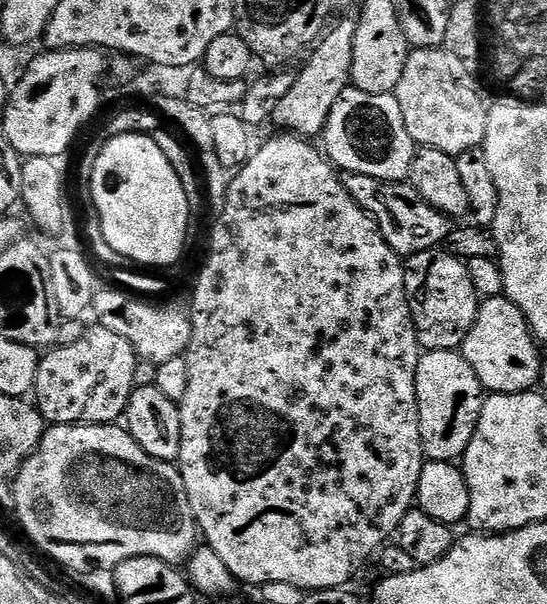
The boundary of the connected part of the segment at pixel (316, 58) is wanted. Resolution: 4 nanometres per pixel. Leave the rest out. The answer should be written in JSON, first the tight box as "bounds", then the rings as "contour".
{"bounds":[271,17,357,136],"contour":[[[352,17],[342,18],[345,18],[342,22],[334,21],[322,33],[311,53],[304,59],[305,67],[296,71],[291,92],[287,92],[283,100],[279,100],[279,108],[275,108],[271,122],[282,131],[298,136],[320,135],[331,116],[331,108],[335,108],[335,104],[341,99],[341,93],[350,86],[351,56],[355,52],[357,23]]]}

